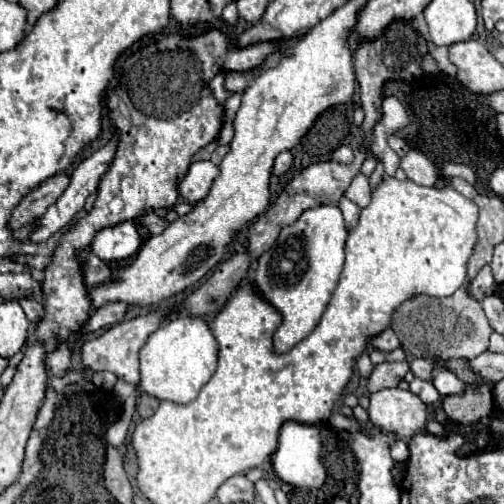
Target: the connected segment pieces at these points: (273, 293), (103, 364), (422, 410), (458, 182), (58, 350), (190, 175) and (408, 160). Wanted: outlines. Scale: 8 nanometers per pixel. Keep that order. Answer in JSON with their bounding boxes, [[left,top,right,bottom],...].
[[251,205,347,353],[79,309,173,385],[367,387,427,439],[449,177,477,199],[47,341,71,375],[179,161,219,203],[399,151,437,185]]

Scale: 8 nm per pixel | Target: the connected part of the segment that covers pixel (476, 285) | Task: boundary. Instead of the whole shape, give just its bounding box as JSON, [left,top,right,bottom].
[469,265,493,301]

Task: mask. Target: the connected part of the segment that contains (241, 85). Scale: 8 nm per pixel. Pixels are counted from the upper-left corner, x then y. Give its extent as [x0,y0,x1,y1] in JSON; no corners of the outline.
[225,71,253,93]

